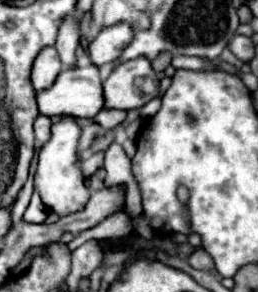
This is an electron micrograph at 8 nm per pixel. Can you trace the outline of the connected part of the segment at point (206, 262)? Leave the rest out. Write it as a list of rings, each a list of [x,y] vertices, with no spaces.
[[[197,249],[193,255],[189,255],[189,265],[195,267],[195,269],[203,269],[203,271],[213,271],[215,269],[215,263],[205,249]]]

